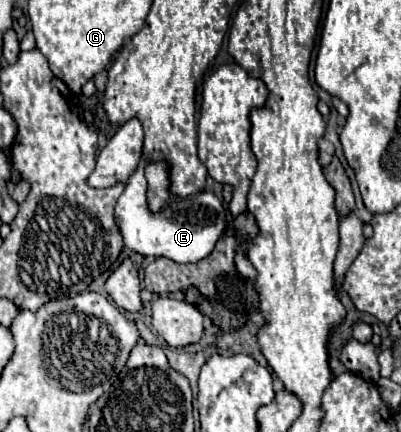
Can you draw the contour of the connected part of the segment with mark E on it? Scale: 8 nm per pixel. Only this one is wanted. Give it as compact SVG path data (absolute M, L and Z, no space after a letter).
M142 154L136 172L128 178L126 188L114 208L114 220L120 228L124 248L134 250L142 256L166 256L174 262L198 262L206 258L226 226L226 212L220 200L212 192L200 192L184 200L174 200L170 204L170 210L160 210L160 214L152 214L146 204L146 164L146 157Z

